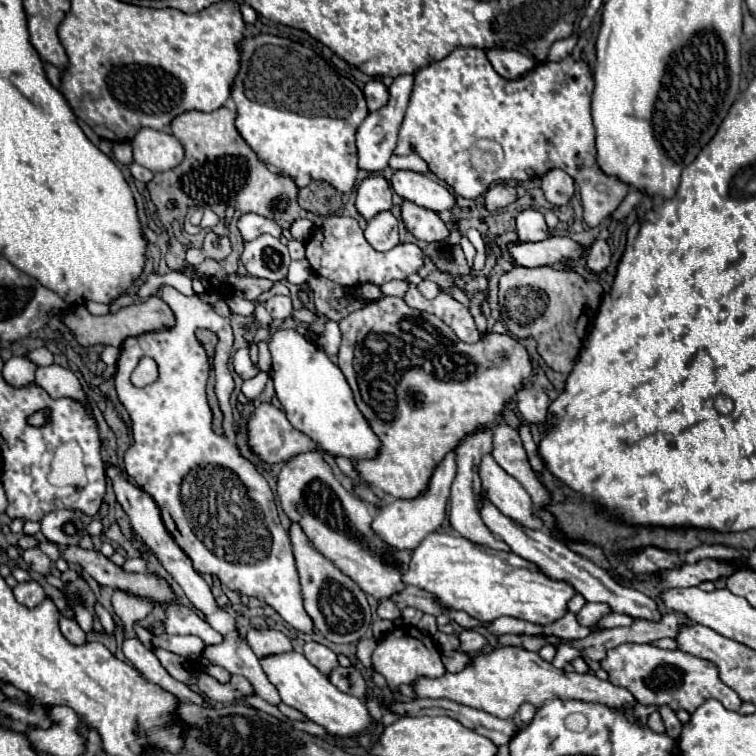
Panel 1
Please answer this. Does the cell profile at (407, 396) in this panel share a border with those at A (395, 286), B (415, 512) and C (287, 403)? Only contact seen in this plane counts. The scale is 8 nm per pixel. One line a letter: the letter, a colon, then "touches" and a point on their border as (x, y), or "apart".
A: touches (394, 296)
B: touches (427, 484)
C: touches (360, 412)

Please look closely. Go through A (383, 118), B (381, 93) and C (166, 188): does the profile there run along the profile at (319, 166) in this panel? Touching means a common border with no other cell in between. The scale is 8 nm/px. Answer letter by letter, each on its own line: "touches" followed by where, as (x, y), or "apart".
A: touches (355, 140)
B: touches (365, 100)
C: touches (258, 157)

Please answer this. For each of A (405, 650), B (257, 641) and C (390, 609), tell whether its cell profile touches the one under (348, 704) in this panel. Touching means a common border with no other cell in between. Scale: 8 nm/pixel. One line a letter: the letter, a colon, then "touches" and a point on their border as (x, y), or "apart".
A: apart
B: touches (276, 654)
C: apart

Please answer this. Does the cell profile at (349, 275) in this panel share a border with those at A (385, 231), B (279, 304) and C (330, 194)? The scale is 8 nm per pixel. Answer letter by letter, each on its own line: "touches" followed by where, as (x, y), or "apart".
A: touches (374, 247)
B: apart
C: touches (330, 215)

